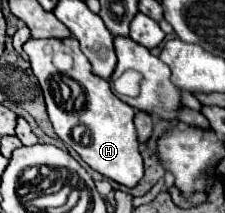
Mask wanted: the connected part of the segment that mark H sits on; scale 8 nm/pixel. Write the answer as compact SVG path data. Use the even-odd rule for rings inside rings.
M73 36L69 38L31 38L23 44L23 50L29 56L33 74L39 80L39 86L45 96L47 104L47 114L51 118L55 134L69 146L73 148L93 170L101 172L105 178L115 180L127 188L133 188L141 176L143 176L143 158L139 154L139 142L133 126L133 116L135 108L119 100L111 88L109 82L97 74L93 74L93 68L89 60L83 56L79 50L79 44ZM57 54L67 54L71 56L73 64L69 70L59 72L55 66L55 56ZM75 126L85 126L89 132L89 140L75 140L73 138L73 128Z

